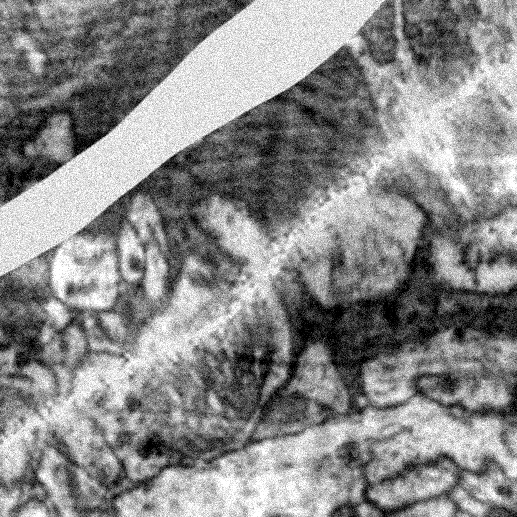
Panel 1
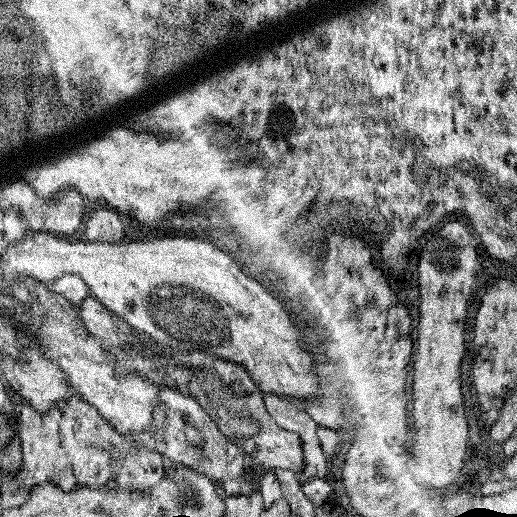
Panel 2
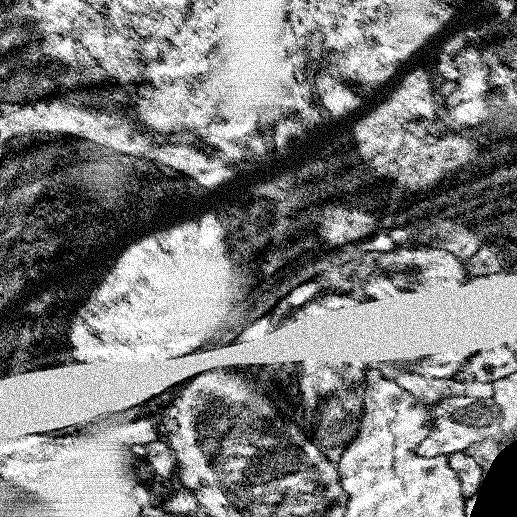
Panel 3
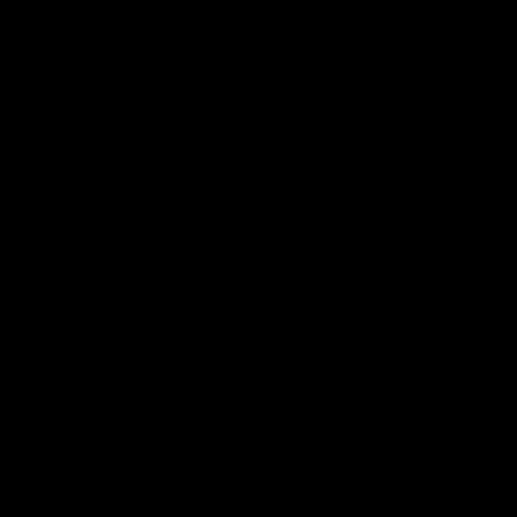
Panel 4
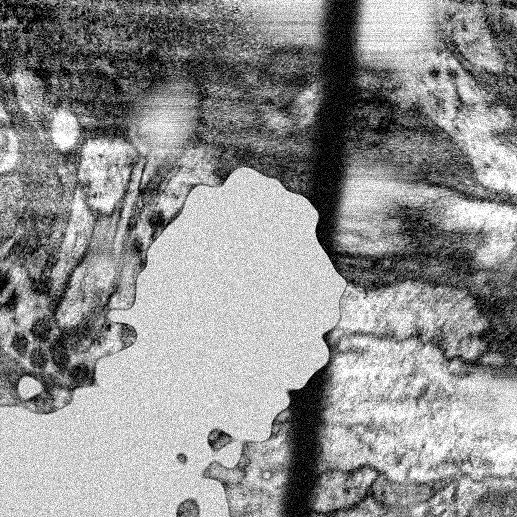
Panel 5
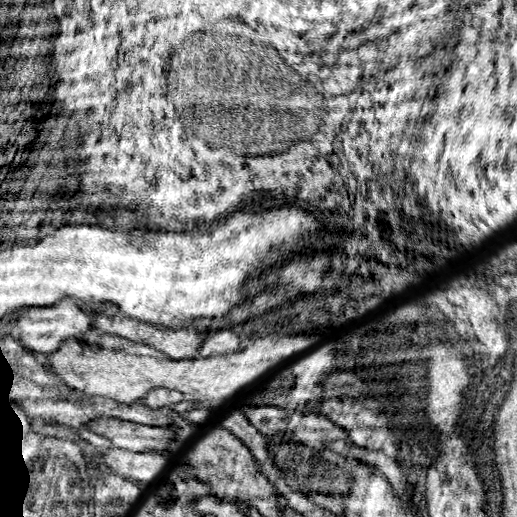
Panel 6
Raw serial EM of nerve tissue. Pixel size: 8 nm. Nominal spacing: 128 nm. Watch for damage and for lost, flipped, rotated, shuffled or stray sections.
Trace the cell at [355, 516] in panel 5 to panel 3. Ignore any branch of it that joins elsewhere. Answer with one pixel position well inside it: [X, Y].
[491, 363]

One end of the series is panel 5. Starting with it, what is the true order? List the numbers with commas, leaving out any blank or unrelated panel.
5, 1, 3, 2, 6

